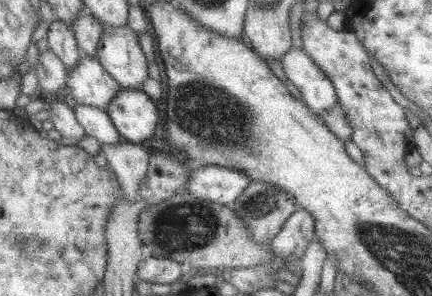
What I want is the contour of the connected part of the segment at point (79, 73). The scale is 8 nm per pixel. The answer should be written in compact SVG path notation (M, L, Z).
M84 54L79 63L72 70L69 70L67 86L70 88L74 99L78 104L95 105L102 109L108 109L114 97L123 89L122 85L114 79L114 76L102 65L98 56Z

